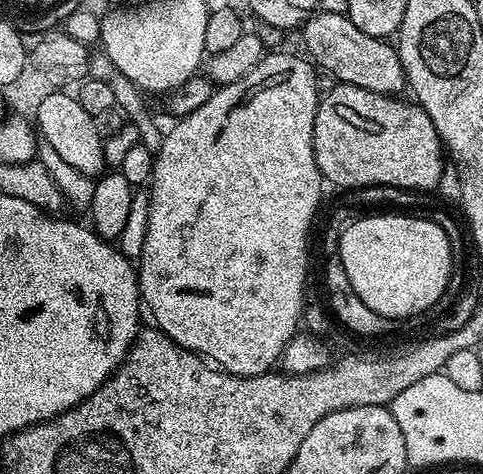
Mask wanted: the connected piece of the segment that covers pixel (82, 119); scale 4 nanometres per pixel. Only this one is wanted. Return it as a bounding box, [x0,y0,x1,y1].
[34,89,105,177]

